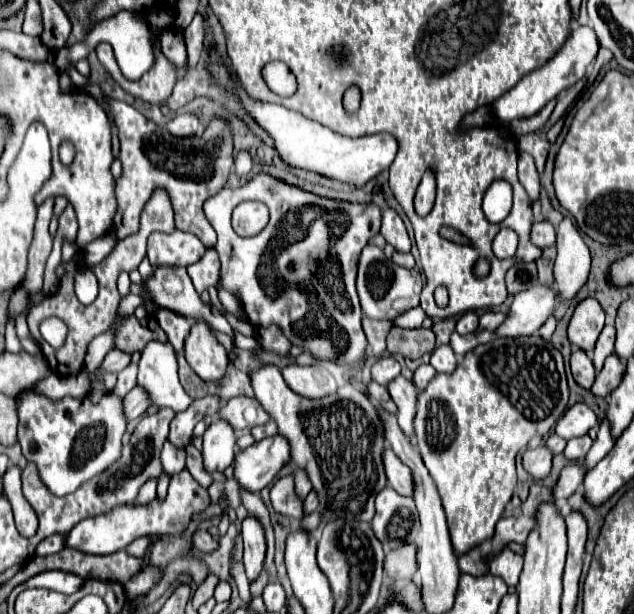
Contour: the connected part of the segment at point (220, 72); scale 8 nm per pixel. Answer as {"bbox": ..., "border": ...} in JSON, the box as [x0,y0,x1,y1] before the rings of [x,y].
{"bbox":[210,50,398,186],"border":[[[210,50],[210,62],[212,62],[212,74],[216,76],[216,80],[226,86],[226,88],[234,88],[234,92],[240,96],[244,108],[254,116],[254,120],[266,128],[270,132],[270,136],[276,142],[276,150],[278,154],[292,166],[304,168],[304,170],[314,170],[318,174],[348,182],[352,186],[364,186],[370,178],[374,178],[376,174],[380,174],[382,170],[386,170],[396,152],[398,152],[398,140],[392,134],[372,134],[372,136],[362,136],[362,138],[348,138],[342,134],[332,132],[330,128],[304,118],[300,112],[288,110],[280,104],[264,104],[264,102],[252,102],[244,90],[240,88],[238,80],[232,80],[226,72],[226,68],[222,66],[222,60],[218,56],[218,52]]]}

